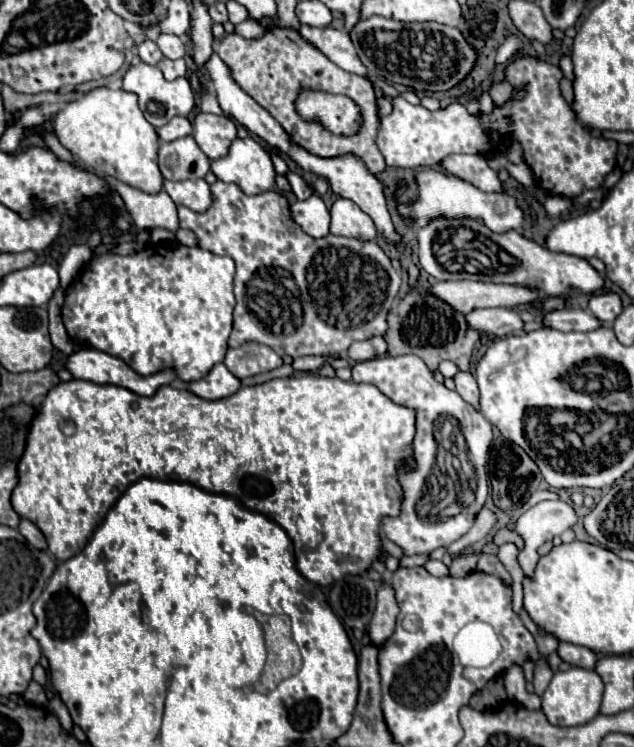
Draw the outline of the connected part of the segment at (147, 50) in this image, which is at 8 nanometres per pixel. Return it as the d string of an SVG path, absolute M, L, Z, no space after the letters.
M146 38L144 42L140 42L136 50L138 50L140 60L146 62L146 64L158 64L164 58L162 52L160 52L160 48L158 48L158 44L154 40L150 40L150 38Z

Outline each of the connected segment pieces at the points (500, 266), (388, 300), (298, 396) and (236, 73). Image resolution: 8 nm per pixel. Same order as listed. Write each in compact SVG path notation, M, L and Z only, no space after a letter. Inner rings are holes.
M430 220L424 228L418 228L418 256L422 268L436 280L480 280L500 282L524 288L536 288L546 296L558 296L568 286L584 294L604 290L602 276L578 256L562 252L548 252L548 248L526 238L522 232L496 234L484 228L480 220Z
M216 182L210 186L214 202L204 212L192 212L186 206L178 206L180 228L190 228L198 236L198 246L214 254L230 256L236 262L234 276L234 326L228 338L232 348L244 342L260 342L270 346L278 356L320 356L320 354L344 354L356 340L368 340L382 336L388 328L386 316L400 290L400 274L392 268L390 258L376 242L344 238L328 234L324 238L312 238L290 220L288 200L278 192L262 192L258 196L246 196L236 184Z
M296 374L290 378L276 378L268 380L264 384L256 386L242 386L232 396L226 396L224 400L204 400L196 396L194 392L188 392L178 386L160 386L154 396L138 396L128 388L114 386L114 384L94 384L88 380L68 380L56 384L46 398L38 404L40 412L36 412L36 420L32 420L32 428L28 430L28 448L24 448L24 456L18 464L18 484L12 490L12 508L20 518L26 518L34 522L46 542L48 550L60 560L68 560L84 550L94 530L104 522L108 510L118 502L118 498L124 494L128 486L132 486L140 478L156 478L156 480L172 480L172 482L188 482L196 484L198 488L204 488L212 494L224 494L238 500L244 508L260 512L280 524L280 528L286 530L288 538L294 546L296 556L296 568L298 572L320 584L330 586L332 582L340 580L346 574L364 574L364 570L370 568L370 564L380 556L380 520L384 516L398 516L400 514L400 502L402 502L402 488L398 484L398 462L406 460L412 464L412 448L410 442L414 438L414 420L416 414L410 408L394 404L390 398L386 398L376 386L372 384L354 384L344 382L340 378L322 378L316 374Z
M274 26L268 28L262 38L254 38L254 40L242 38L236 32L224 34L224 38L216 44L216 54L224 60L224 64L228 64L228 70L232 72L236 84L240 84L244 92L248 92L264 110L268 110L296 144L324 158L352 152L360 156L374 174L380 174L386 168L384 156L376 148L376 130L380 120L376 108L376 94L370 80L338 68L314 44L306 42L298 30ZM302 90L318 90L318 92L342 94L352 98L360 108L360 116L364 120L358 132L352 136L336 136L328 132L318 120L304 120L296 112L296 104L294 104Z

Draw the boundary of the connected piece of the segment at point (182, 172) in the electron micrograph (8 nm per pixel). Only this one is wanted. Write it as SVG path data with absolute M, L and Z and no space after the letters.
M184 136L174 142L162 142L158 150L160 172L166 180L190 180L204 178L210 170L210 160L200 152L192 136Z

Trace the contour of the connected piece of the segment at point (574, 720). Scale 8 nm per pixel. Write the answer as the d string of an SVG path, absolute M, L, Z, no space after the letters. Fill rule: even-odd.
M568 668L564 672L556 672L552 682L548 684L542 696L542 710L550 724L554 726L580 726L590 722L600 712L604 682L594 670L586 668Z

